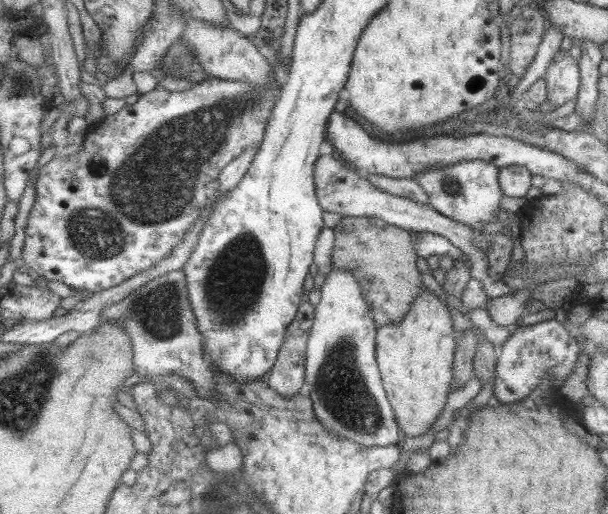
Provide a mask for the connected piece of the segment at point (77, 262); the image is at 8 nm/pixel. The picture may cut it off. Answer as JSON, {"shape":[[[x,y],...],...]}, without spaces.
{"shape":[[[264,34],[260,39],[265,54],[271,63],[271,76],[275,78],[271,89],[259,89],[249,82],[230,80],[218,77],[208,77],[194,83],[189,89],[180,92],[171,92],[161,86],[156,87],[152,92],[143,94],[133,104],[127,104],[117,113],[106,115],[98,124],[91,124],[84,146],[66,158],[54,158],[48,162],[39,173],[36,183],[36,199],[33,209],[29,212],[29,219],[25,228],[25,243],[22,248],[22,258],[26,266],[44,278],[46,281],[59,280],[78,291],[94,294],[102,290],[110,290],[116,285],[125,283],[136,273],[150,270],[156,263],[164,260],[175,248],[184,242],[184,236],[190,232],[190,228],[200,220],[200,213],[208,204],[209,193],[206,191],[206,184],[218,180],[220,174],[234,161],[239,158],[245,150],[251,146],[263,145],[264,137],[267,136],[267,128],[272,113],[275,112],[276,103],[283,93],[284,83],[289,73],[289,65],[282,65],[280,47],[278,41]]]}

